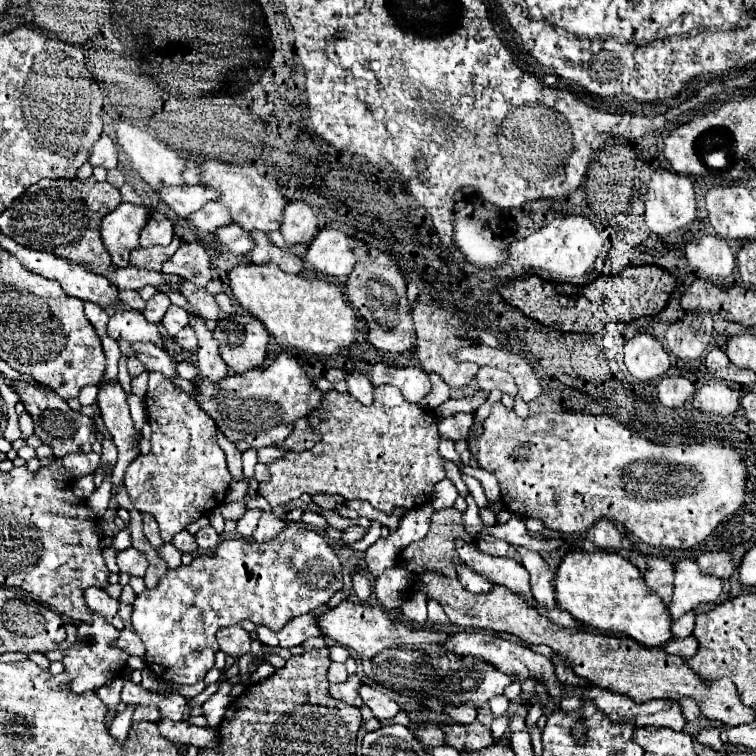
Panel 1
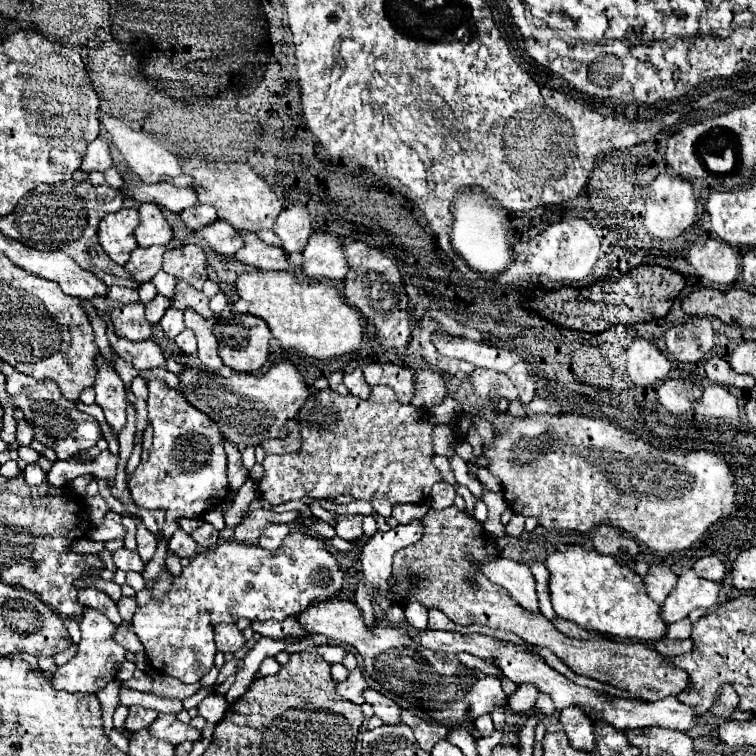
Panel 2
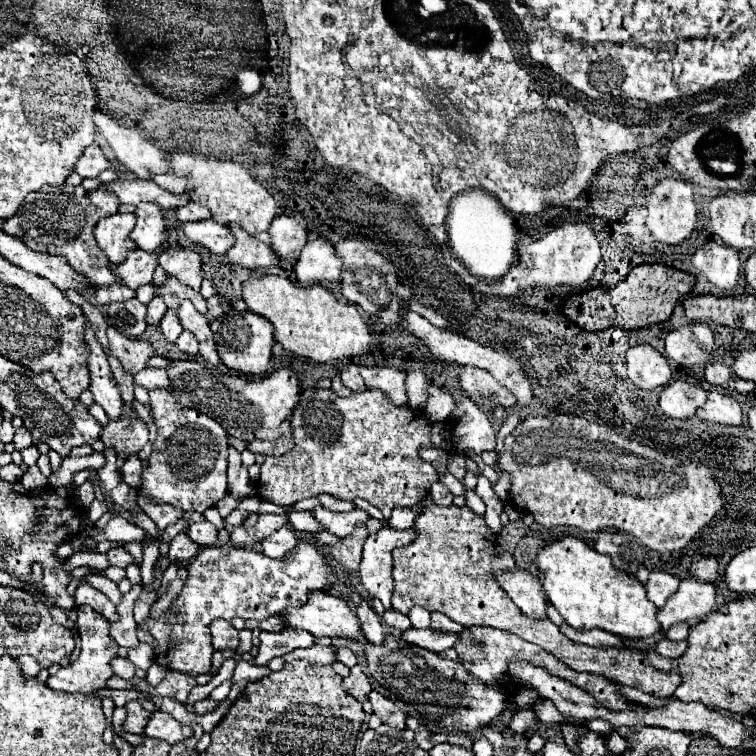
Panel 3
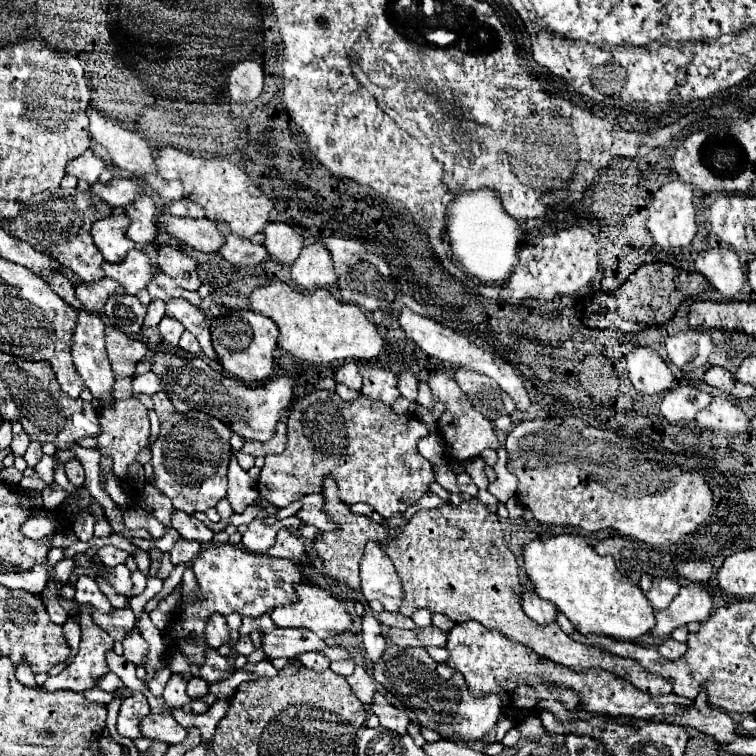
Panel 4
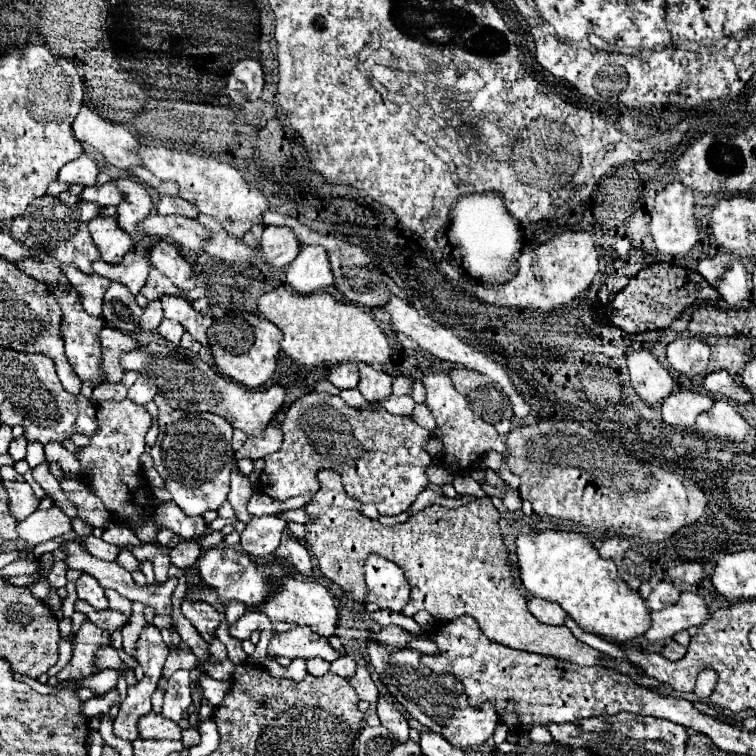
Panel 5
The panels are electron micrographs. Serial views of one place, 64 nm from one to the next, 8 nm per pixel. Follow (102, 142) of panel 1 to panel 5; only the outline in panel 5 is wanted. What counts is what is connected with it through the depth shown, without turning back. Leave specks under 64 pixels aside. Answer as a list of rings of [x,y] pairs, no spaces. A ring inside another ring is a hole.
[[[82,154],[76,160],[70,160],[68,164],[64,164],[64,168],[60,170],[58,182],[68,182],[68,184],[84,184],[84,186],[94,186],[96,178],[98,178],[98,164]]]

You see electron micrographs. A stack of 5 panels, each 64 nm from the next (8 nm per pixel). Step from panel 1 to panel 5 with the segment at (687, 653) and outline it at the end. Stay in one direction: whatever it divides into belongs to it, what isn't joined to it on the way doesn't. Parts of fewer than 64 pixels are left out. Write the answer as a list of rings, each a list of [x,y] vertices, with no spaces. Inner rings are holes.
[[[674,640],[666,642],[666,646],[662,648],[662,656],[668,660],[680,660],[680,658],[684,658],[684,654],[686,654],[686,646],[680,646]]]

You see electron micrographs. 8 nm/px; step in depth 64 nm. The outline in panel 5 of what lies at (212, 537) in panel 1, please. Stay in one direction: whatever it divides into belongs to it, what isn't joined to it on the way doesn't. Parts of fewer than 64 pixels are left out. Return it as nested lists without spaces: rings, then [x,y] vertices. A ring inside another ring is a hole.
[[[128,398],[120,402],[108,400],[98,406],[96,418],[100,430],[92,436],[92,444],[76,454],[82,464],[80,482],[84,482],[104,502],[106,510],[112,514],[112,518],[116,518],[116,522],[128,524],[134,516],[140,516],[142,522],[130,528],[144,544],[156,542],[158,528],[170,528],[172,532],[182,534],[184,540],[202,538],[206,534],[206,522],[202,516],[186,516],[174,502],[152,506],[152,500],[148,498],[150,488],[140,466],[140,454],[146,448],[144,436],[152,424],[152,416],[146,412],[146,408]]]

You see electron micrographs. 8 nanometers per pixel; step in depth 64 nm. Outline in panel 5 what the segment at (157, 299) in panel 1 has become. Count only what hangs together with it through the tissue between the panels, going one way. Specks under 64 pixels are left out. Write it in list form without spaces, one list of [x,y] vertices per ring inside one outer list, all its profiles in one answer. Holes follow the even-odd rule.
[[[154,300],[154,302],[150,302],[144,308],[144,314],[142,314],[142,320],[140,320],[140,328],[144,328],[144,330],[156,330],[158,324],[162,322],[162,318],[164,318],[162,304],[160,304],[160,300]]]

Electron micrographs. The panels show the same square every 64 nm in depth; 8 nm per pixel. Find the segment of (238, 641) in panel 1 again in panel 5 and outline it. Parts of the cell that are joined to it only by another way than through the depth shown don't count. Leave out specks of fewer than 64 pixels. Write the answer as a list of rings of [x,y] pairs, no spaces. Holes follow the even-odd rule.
[[[182,602],[182,614],[192,622],[192,626],[202,634],[206,642],[212,642],[216,638],[216,628],[222,620],[222,616],[204,602]]]

